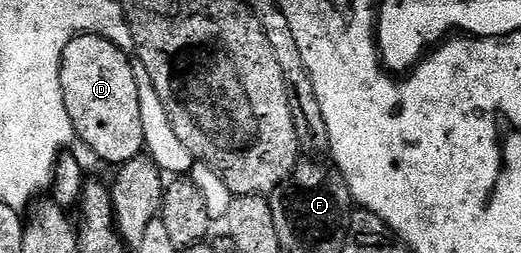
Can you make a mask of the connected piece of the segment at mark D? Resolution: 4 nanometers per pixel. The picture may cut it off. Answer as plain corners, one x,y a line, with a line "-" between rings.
79,33
71,37
60,54
58,62
59,87
63,91
63,103
67,108
68,119
75,129
77,140
91,148
102,163
121,167
146,148
144,127
140,123
140,103
138,102
138,79
135,66
130,66
131,58
127,50
116,47
108,39
94,33

